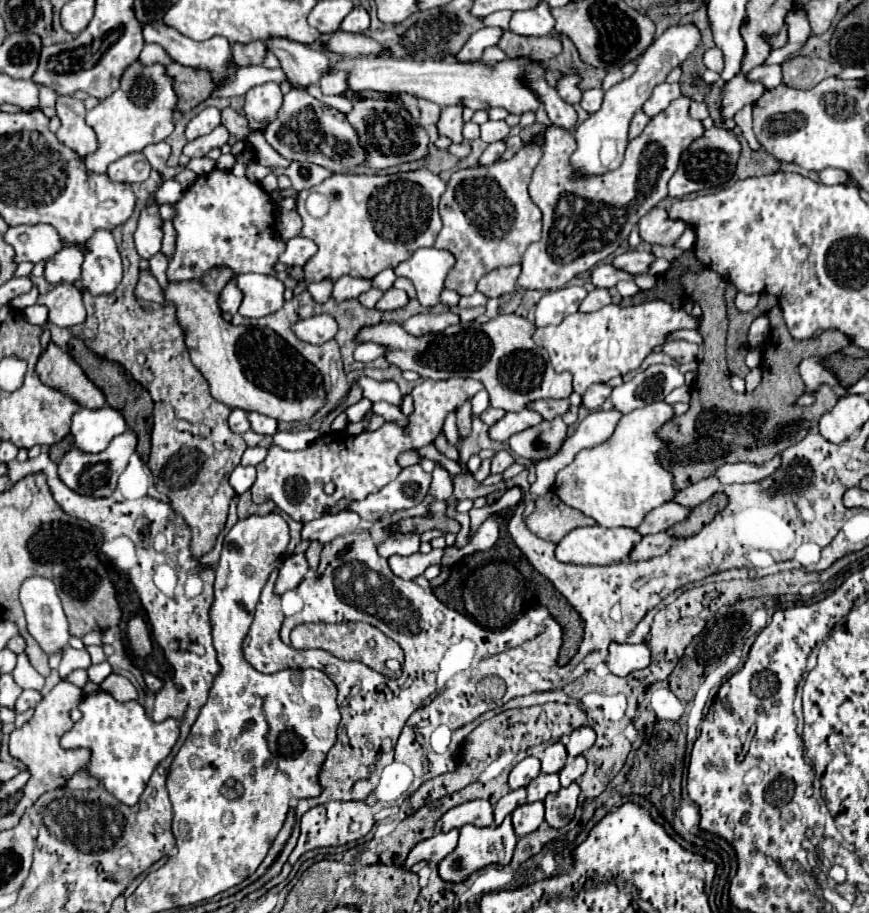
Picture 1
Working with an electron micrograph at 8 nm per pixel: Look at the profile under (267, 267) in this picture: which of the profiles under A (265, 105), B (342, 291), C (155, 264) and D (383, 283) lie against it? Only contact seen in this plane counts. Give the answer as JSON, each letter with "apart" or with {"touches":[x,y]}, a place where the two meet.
{"A":"apart","B":"apart","C":{"touches":[166,272]},"D":"apart"}

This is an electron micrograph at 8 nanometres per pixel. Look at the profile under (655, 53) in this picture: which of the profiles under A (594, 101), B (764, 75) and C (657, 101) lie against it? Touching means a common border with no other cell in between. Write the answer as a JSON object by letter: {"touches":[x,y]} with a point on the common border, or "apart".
{"A":{"touches":[600,104]},"B":"apart","C":{"touches":[651,93]}}

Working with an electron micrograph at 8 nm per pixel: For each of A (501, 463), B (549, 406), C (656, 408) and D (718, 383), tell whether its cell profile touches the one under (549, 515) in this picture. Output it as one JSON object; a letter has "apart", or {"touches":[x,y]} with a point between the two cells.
{"A":"apart","B":"apart","C":{"touches":[573,507]},"D":"apart"}

